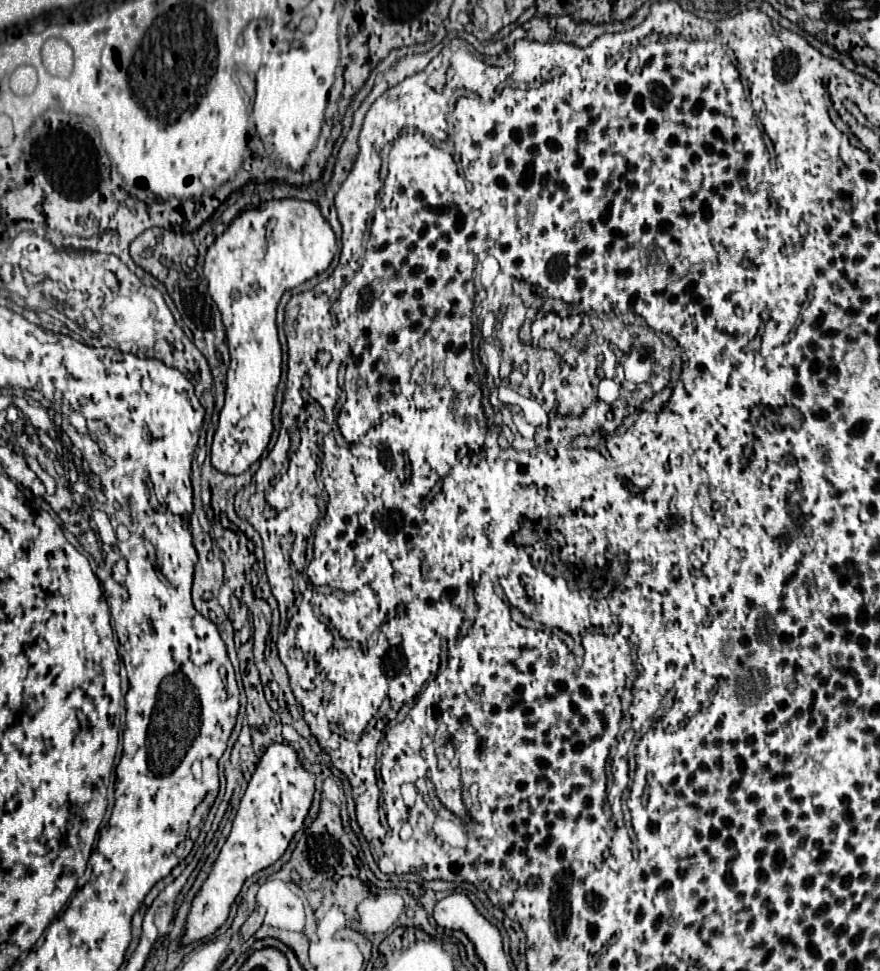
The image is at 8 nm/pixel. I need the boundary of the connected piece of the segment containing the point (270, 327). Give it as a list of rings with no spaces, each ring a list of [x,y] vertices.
[[[270,200],[262,204],[258,210],[244,212],[208,248],[204,262],[204,276],[208,280],[208,292],[222,314],[226,340],[230,346],[226,404],[220,412],[220,420],[214,432],[214,442],[210,452],[212,466],[216,470],[224,474],[242,474],[268,448],[268,442],[274,432],[274,424],[272,424],[274,398],[282,376],[282,348],[276,330],[276,308],[286,290],[292,290],[304,284],[306,280],[322,274],[330,266],[336,252],[338,246],[334,232],[330,224],[324,220],[324,216],[320,214],[320,208],[314,202],[302,202],[302,200]]]

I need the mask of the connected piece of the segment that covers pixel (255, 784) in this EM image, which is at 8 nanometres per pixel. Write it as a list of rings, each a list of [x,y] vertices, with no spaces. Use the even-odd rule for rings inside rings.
[[[270,744],[248,782],[232,822],[230,836],[226,838],[208,878],[192,900],[186,918],[186,930],[180,942],[182,946],[208,938],[226,924],[242,884],[262,868],[268,868],[280,860],[294,834],[304,828],[304,820],[312,808],[314,792],[316,776],[302,766],[296,750],[290,744]]]

